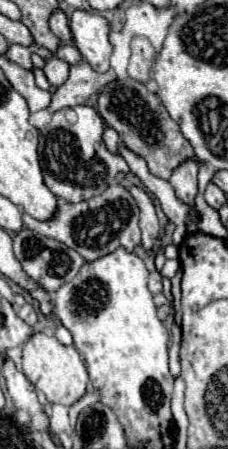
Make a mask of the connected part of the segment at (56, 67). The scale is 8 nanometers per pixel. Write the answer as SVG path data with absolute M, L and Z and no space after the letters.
M49 58L43 72L47 74L47 80L51 86L61 86L69 78L69 64L59 58Z

